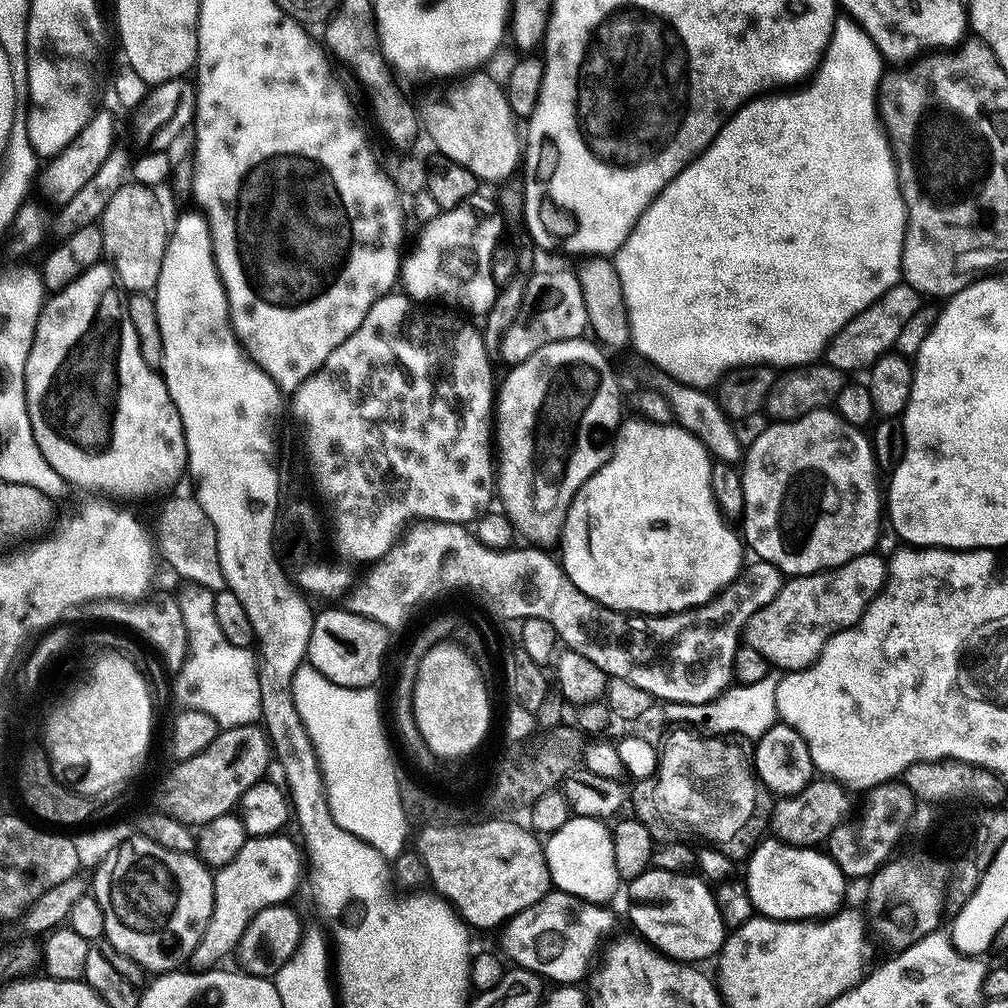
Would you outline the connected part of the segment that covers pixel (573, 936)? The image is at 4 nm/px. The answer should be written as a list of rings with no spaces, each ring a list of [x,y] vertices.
[[[550,890],[537,904],[507,921],[502,930],[504,948],[517,968],[530,970],[545,981],[553,980],[551,983],[556,986],[579,985],[580,979],[589,975],[600,943],[611,934],[616,924],[610,908],[570,893]]]

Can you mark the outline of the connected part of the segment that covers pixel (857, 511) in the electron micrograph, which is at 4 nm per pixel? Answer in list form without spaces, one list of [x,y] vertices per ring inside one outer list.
[[[831,407],[827,408],[816,408],[810,414],[802,414],[802,418],[794,418],[793,420],[778,420],[769,423],[769,428],[764,428],[756,437],[752,440],[752,445],[747,445],[746,451],[743,453],[742,461],[742,490],[744,491],[744,510],[742,513],[742,521],[744,520],[744,532],[742,528],[742,540],[745,545],[750,549],[751,555],[753,552],[753,557],[756,560],[765,560],[770,562],[781,574],[785,577],[791,578],[793,576],[809,576],[815,572],[827,572],[830,568],[841,568],[846,562],[850,562],[854,558],[858,558],[862,554],[873,551],[876,547],[876,540],[879,538],[882,531],[882,525],[880,525],[880,520],[882,524],[882,480],[880,484],[880,476],[882,476],[881,469],[876,466],[876,459],[872,453],[872,441],[861,429],[855,428],[850,422],[846,422],[840,413],[833,410]]]

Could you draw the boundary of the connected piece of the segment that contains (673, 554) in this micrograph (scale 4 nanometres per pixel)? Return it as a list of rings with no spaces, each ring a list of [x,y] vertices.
[[[643,418],[635,419],[625,419],[621,423],[612,441],[612,457],[594,475],[586,478],[586,482],[574,494],[568,507],[568,513],[564,518],[564,528],[561,529],[558,539],[560,566],[570,578],[570,582],[574,582],[574,586],[578,586],[578,590],[582,590],[582,594],[586,594],[591,600],[602,606],[613,608],[615,612],[658,616],[669,612],[685,612],[688,608],[700,608],[703,604],[709,604],[741,575],[746,564],[746,559],[744,560],[745,545],[742,543],[737,529],[735,532],[727,524],[729,521],[719,505],[716,504],[714,490],[710,486],[710,474],[714,460],[704,448],[702,441],[675,423],[655,424]]]

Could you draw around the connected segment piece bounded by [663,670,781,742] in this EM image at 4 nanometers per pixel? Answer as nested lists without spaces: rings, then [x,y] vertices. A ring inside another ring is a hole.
[[[769,670],[766,678],[761,678],[759,682],[733,686],[716,700],[711,700],[705,704],[665,703],[663,705],[664,716],[676,723],[673,725],[687,726],[689,729],[699,730],[710,736],[721,738],[745,736],[749,742],[755,742],[760,739],[762,734],[766,734],[766,730],[770,730],[778,722],[776,695],[778,694],[780,677],[779,671]]]

